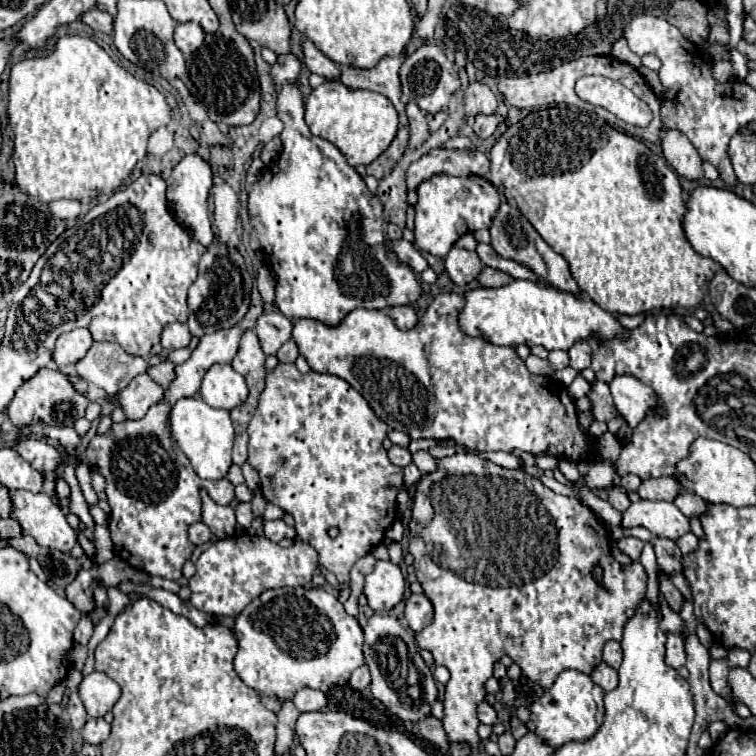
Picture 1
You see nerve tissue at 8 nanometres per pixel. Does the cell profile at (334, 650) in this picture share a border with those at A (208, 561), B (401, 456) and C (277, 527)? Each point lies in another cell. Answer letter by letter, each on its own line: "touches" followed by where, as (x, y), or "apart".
A: touches (271, 588)
B: apart
C: apart

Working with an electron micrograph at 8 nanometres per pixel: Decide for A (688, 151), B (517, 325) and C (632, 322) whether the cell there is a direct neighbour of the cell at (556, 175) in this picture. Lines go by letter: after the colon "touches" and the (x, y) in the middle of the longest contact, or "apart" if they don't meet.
A: touches (668, 162)
B: touches (596, 304)
C: touches (630, 315)

